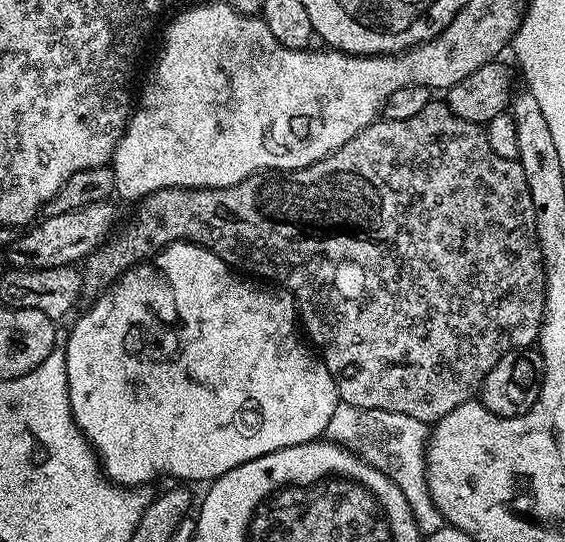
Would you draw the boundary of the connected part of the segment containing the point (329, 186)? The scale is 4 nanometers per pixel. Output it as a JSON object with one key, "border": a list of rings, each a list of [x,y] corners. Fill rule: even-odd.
{"border":[[[429,99],[426,107],[410,119],[377,119],[358,131],[354,139],[338,147],[338,151],[315,161],[313,165],[255,173],[253,177],[242,179],[242,183],[234,183],[225,189],[154,191],[137,205],[140,206],[133,211],[132,218],[125,225],[123,222],[113,236],[84,258],[82,289],[85,294],[99,294],[125,271],[148,260],[153,253],[159,253],[166,246],[176,241],[191,241],[193,245],[209,249],[237,271],[257,273],[268,281],[277,281],[280,284],[277,286],[286,287],[296,300],[299,324],[330,371],[336,384],[336,396],[343,404],[394,411],[398,415],[410,415],[410,419],[435,423],[450,415],[454,407],[462,407],[462,403],[473,400],[479,394],[480,384],[486,379],[490,367],[494,367],[502,355],[524,351],[529,348],[527,345],[537,344],[544,318],[544,260],[536,238],[534,199],[530,199],[530,187],[526,187],[526,171],[522,171],[519,160],[502,159],[502,155],[490,147],[485,126],[458,119],[458,115],[454,115],[443,100]]]}

